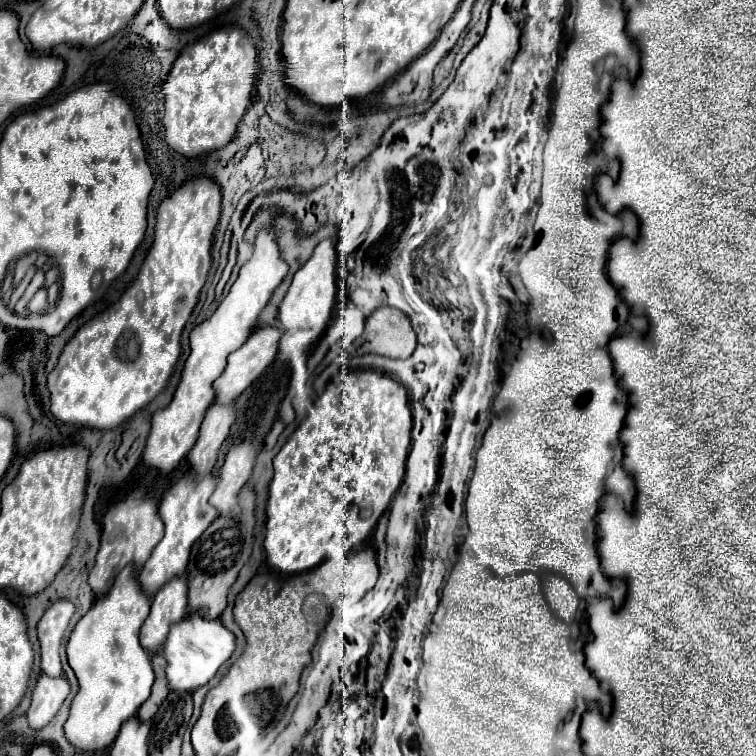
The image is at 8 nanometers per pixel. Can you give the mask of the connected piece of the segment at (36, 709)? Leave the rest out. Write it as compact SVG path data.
M42 674L32 692L32 706L26 712L30 728L34 728L34 730L44 728L56 716L56 712L60 710L62 702L68 696L68 692L70 692L70 684L64 676L50 678L50 676Z

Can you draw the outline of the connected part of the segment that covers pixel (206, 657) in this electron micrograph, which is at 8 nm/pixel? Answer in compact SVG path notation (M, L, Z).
M188 614L182 622L170 628L162 652L166 658L166 676L170 690L194 692L196 688L208 684L208 680L218 672L218 668L232 656L234 634L220 620L206 620L204 616Z

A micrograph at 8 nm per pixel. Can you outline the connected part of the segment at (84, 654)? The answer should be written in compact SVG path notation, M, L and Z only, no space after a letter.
M132 566L124 568L112 590L98 598L86 616L76 624L68 640L68 662L78 678L80 690L72 700L70 716L64 724L66 740L80 752L106 750L118 736L120 726L132 718L154 684L154 670L148 652L140 646L140 626L148 618L150 598L132 574Z

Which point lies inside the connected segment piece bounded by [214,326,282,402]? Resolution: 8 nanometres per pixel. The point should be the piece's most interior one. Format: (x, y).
(245, 365)

